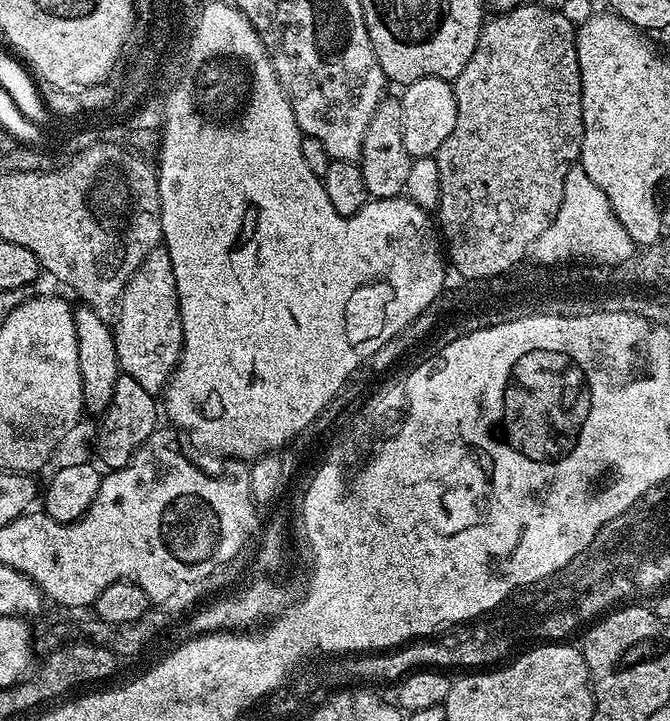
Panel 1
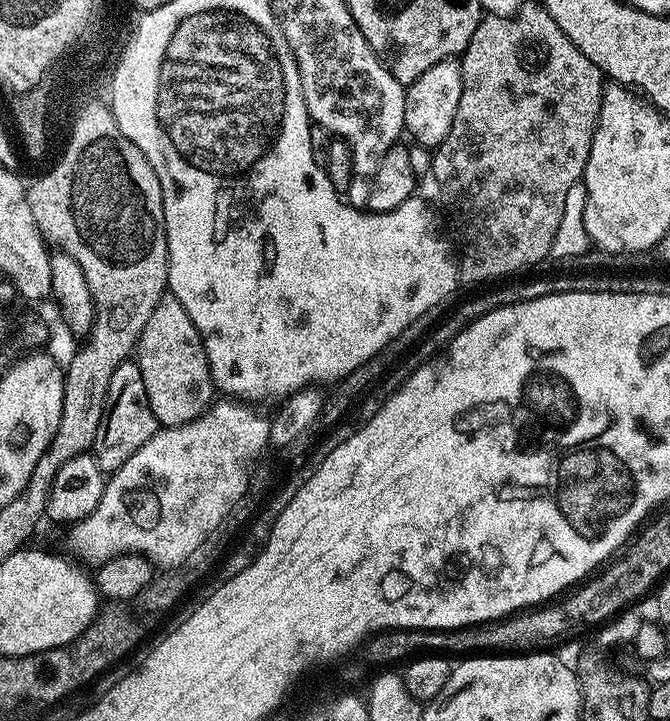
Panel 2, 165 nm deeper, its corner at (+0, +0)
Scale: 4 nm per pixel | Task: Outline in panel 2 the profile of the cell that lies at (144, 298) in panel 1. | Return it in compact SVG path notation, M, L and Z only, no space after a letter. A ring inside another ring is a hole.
M165 294L158 302L158 306L154 306L154 314L150 314L150 318L140 335L140 340L136 343L134 363L138 366L138 370L142 370L146 398L150 402L150 410L154 410L157 425L166 428L182 426L201 416L213 403L214 385L204 343L194 326L194 322L190 322L190 314L186 314L186 310L182 306L182 302L178 302L178 298Z

